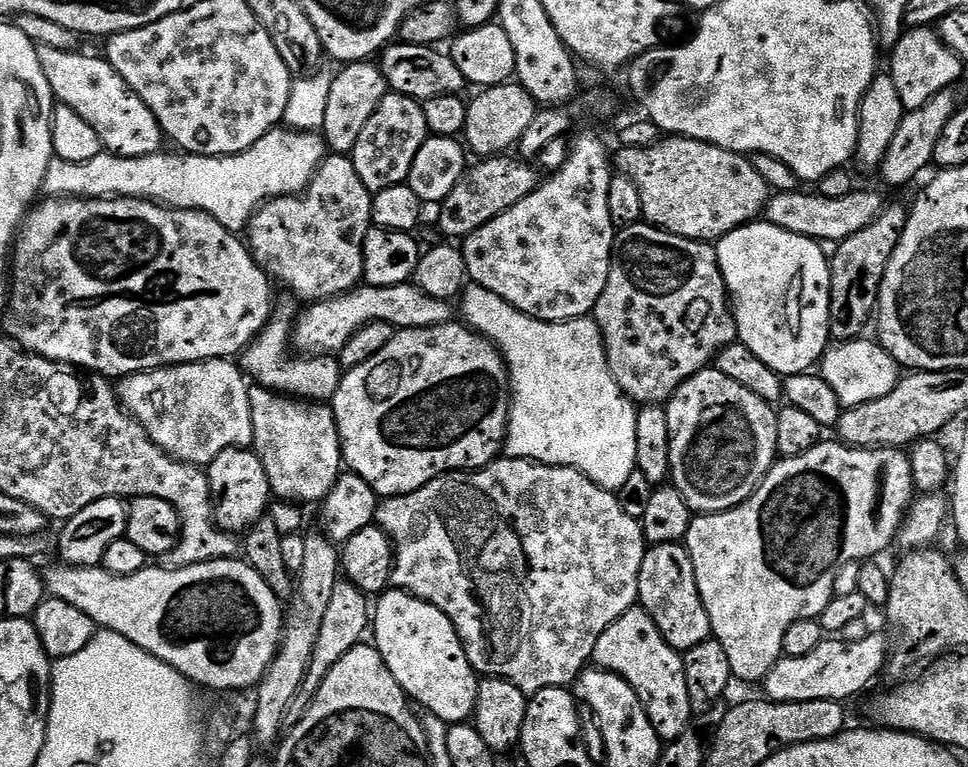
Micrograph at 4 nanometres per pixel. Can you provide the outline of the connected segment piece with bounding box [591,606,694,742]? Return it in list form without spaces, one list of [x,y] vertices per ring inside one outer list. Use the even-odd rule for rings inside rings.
[[[634,606],[626,614],[622,614],[610,625],[598,638],[598,646],[594,646],[594,654],[591,663],[597,668],[603,668],[605,672],[613,672],[621,678],[638,694],[646,714],[650,718],[650,726],[660,735],[661,741],[667,742],[677,740],[686,730],[686,726],[691,724],[694,713],[690,706],[690,694],[686,691],[686,670],[684,669],[684,658],[671,648],[662,638],[658,626],[646,614],[643,608]]]

